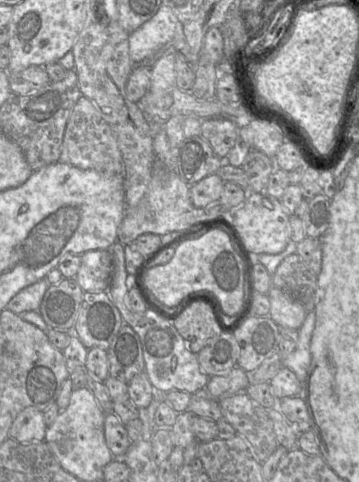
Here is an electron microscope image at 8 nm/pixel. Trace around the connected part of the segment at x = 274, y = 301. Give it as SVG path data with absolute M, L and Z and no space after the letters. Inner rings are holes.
M272 287L268 292L269 317L279 326L299 330L307 315L307 309L285 291Z

